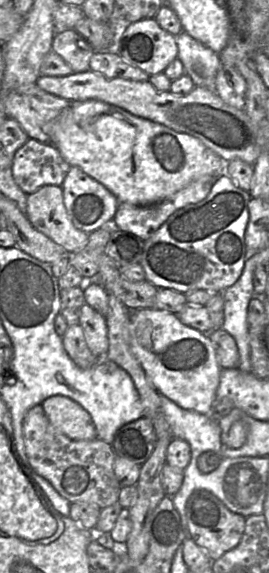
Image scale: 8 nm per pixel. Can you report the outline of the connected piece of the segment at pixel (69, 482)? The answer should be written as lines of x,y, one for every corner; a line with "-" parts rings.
42,406
30,408
22,423
27,462
38,476
46,479
70,503
96,504
100,509
118,502
122,488
114,474
116,457
111,444
95,438
75,441
60,433
46,417

